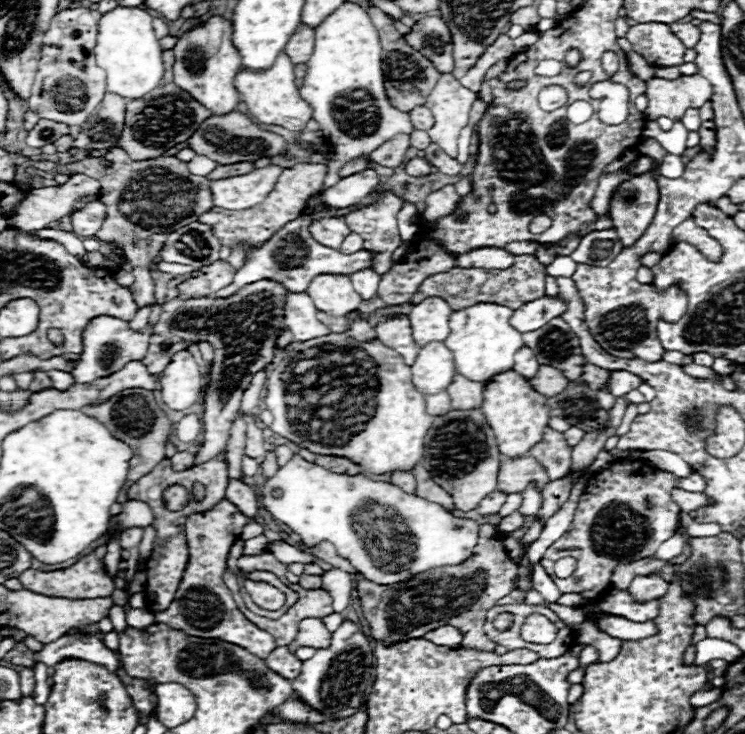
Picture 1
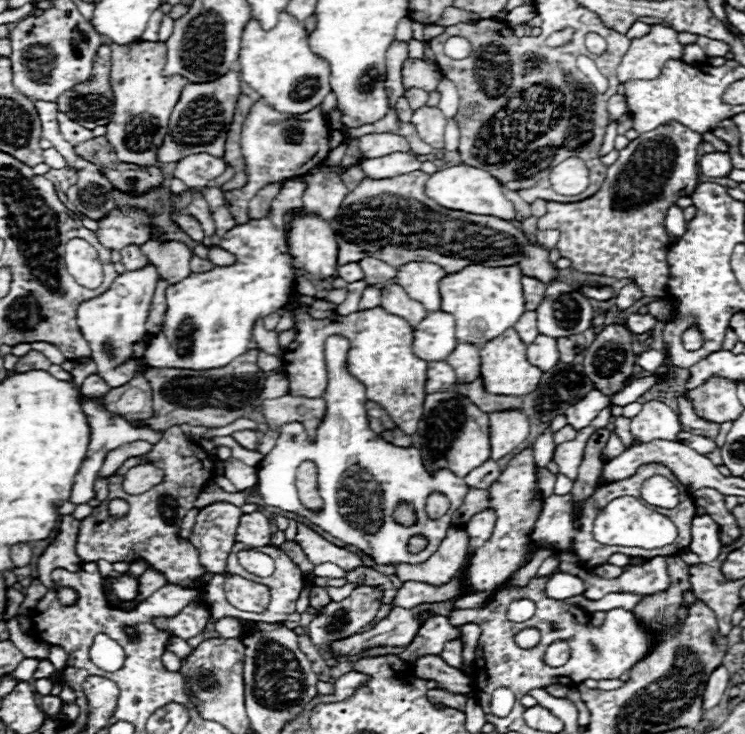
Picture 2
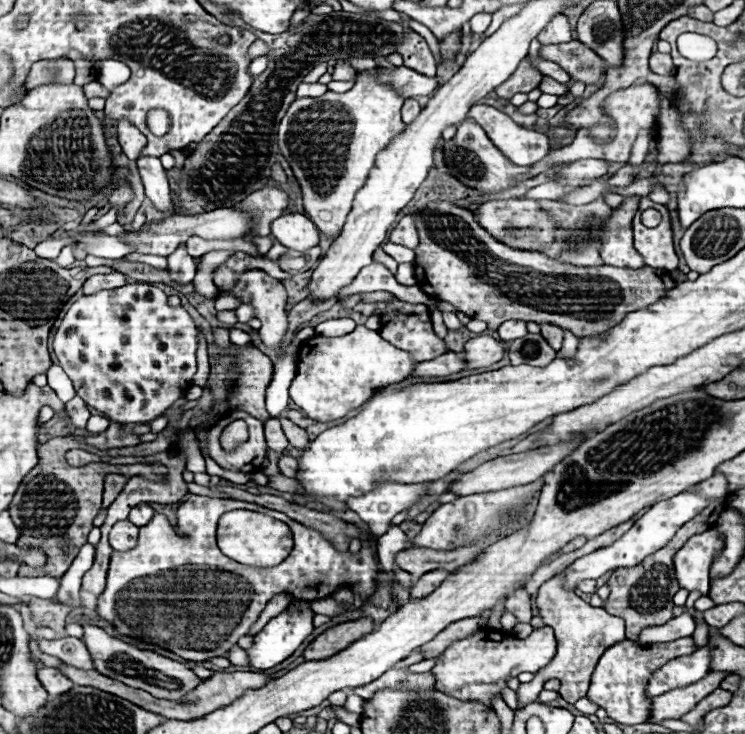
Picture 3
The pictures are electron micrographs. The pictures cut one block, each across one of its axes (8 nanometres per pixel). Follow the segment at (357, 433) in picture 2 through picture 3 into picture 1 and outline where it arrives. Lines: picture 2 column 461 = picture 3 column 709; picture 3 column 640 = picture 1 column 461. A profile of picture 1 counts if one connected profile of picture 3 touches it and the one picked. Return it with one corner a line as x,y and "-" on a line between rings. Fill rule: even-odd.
294,454
288,464
280,466
278,472
266,480
262,486
262,506
272,514
274,520
290,526
302,538
306,548
318,546
318,540
328,540
334,544
340,558
346,558
364,578
382,586
410,580
414,574
426,572
430,568
464,562
472,556
480,532
480,524
476,520
454,516
440,504
432,504
430,500
424,500
416,494
410,496
408,492
402,492
402,488
396,484
382,482
364,474
334,474
322,466
306,462
298,454
-
272,488
282,488
282,498
274,498
270,494

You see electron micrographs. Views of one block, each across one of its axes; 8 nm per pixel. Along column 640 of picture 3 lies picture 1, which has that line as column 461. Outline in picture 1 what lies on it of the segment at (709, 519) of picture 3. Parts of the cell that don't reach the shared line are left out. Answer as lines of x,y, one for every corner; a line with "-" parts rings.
482,524
482,528
484,530
474,548
474,556
470,556
470,560
464,560
464,564
434,568
430,572
412,576
412,580
390,586
378,586
360,574
356,576
356,592
374,640
396,644
402,640
422,638
426,632
450,624
468,636
468,642
464,642
466,648
484,648
488,652
494,650
496,644
486,638
482,624
486,620
486,612
500,598
504,598
504,594
514,590
518,564
510,560
502,536
492,534
494,526

